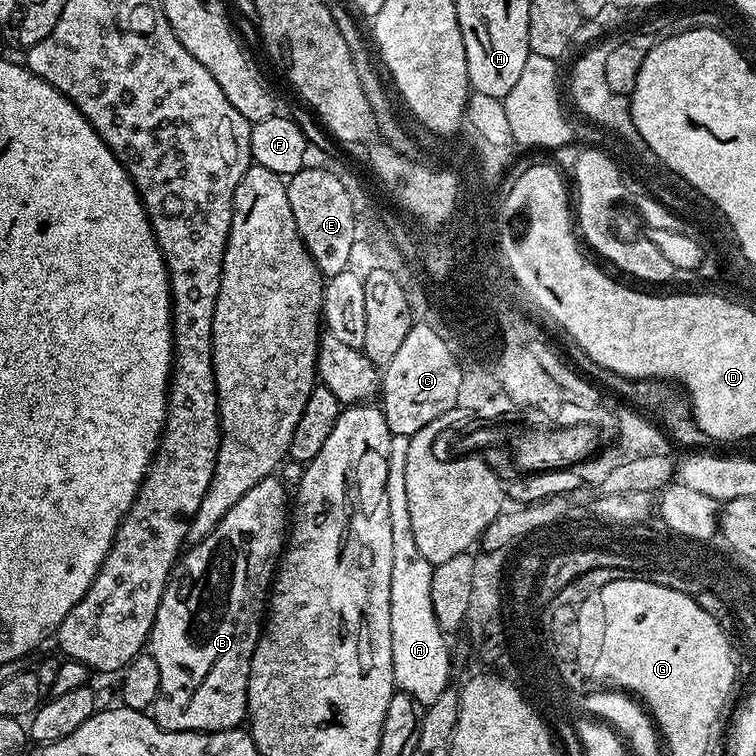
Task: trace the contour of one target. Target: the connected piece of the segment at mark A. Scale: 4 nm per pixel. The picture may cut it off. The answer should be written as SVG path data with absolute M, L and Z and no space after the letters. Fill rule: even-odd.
M393 436L392 449L388 451L386 498L390 534L394 534L394 567L390 569L390 638L397 689L427 706L450 686L448 675L452 672L452 660L448 657L448 644L444 641L447 640L446 633L434 618L434 606L430 606L430 578L434 566L422 558L410 526L410 502L406 502L404 473L408 441L407 436Z

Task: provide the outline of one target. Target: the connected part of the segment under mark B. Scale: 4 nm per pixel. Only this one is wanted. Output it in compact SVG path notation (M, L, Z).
M275 475L267 476L262 478L262 482L258 482L258 486L246 490L246 494L242 494L242 498L238 498L235 506L226 510L222 522L218 522L218 526L214 526L214 530L210 530L210 534L206 538L202 538L202 542L191 545L181 555L168 585L164 587L150 637L150 651L154 662L158 662L158 674L160 675L160 689L156 695L156 700L152 703L150 715L155 720L156 725L163 728L165 732L217 732L227 728L238 728L245 723L248 715L250 662L254 658L254 650L260 640L262 625L266 619L266 593L272 587L278 561L286 547L286 533L290 528L290 492L284 489L282 481L276 479Z

